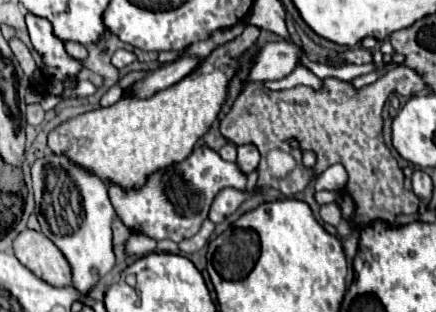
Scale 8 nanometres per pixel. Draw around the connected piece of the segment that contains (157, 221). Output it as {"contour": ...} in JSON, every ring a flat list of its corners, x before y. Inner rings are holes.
{"contour":[[199,146,183,162,171,164,163,170,157,170,155,174,149,174,147,182,141,188,125,190,115,182,107,184,107,188,115,214,125,224,125,228,129,228,131,232,145,234,153,240,169,238,173,242,181,242,199,232,203,220,207,220,209,216,211,202,219,190,229,186,244,191,245,182,247,176,239,172,235,162,225,162,215,150]]}

